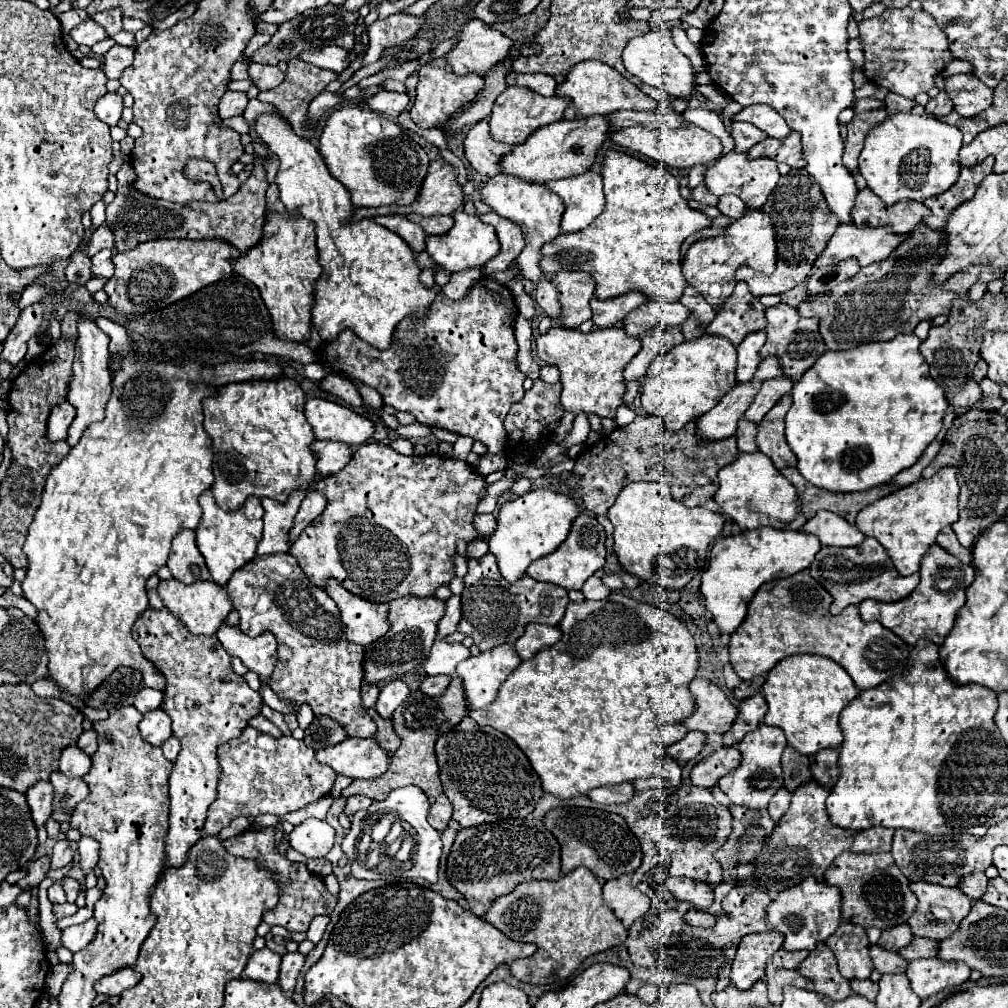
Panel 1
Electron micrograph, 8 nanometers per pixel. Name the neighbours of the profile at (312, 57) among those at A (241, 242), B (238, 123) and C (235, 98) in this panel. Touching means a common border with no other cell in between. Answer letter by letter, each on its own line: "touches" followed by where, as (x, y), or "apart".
A: apart
B: apart
C: apart

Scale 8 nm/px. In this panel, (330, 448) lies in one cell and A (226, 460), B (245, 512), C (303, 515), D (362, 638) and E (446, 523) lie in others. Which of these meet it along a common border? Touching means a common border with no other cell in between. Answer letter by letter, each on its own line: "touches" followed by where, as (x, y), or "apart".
A: touches (315, 458)
B: apart
C: apart
D: apart
E: touches (342, 468)

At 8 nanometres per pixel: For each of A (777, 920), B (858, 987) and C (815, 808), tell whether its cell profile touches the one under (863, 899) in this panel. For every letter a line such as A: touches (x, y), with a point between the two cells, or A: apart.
A: touches (840, 896)
B: apart
C: touches (854, 853)

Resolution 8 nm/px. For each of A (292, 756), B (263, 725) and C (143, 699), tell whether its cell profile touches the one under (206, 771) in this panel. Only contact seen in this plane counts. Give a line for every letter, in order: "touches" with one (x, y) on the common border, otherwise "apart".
A: touches (220, 776)
B: touches (252, 718)
C: touches (162, 699)

